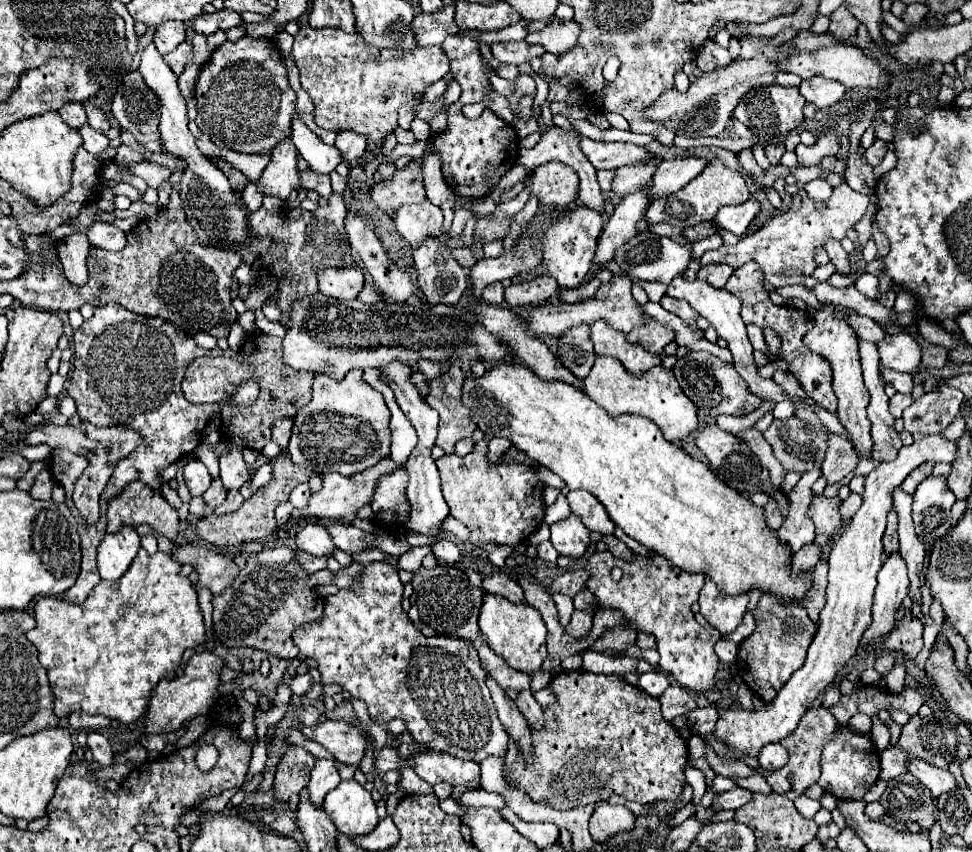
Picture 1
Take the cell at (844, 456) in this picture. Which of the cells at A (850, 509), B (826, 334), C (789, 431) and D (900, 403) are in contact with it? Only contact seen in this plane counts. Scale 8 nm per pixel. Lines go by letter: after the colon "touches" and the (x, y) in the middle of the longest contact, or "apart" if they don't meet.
A: apart
B: touches (854, 447)
C: touches (825, 450)
D: apart

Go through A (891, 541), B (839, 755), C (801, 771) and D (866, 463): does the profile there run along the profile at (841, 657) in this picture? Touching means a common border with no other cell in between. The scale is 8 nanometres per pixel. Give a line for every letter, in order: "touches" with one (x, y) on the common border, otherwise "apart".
A: touches (884, 531)
B: apart
C: touches (798, 723)
D: touches (871, 470)

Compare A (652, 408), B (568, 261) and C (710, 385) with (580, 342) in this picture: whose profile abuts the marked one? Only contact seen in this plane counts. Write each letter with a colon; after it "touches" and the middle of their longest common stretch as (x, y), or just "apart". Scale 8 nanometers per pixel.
A: touches (590, 369)
B: apart
C: apart

